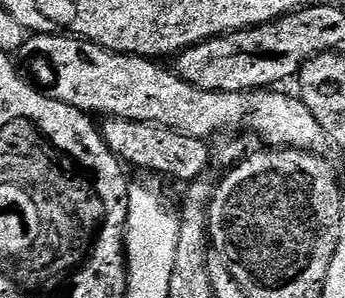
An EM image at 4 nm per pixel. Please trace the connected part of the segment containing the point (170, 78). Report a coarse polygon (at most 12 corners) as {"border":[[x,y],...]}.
{"border":[[34,33],[25,70],[52,98],[209,140],[325,152],[282,89],[205,91],[161,62]]}

